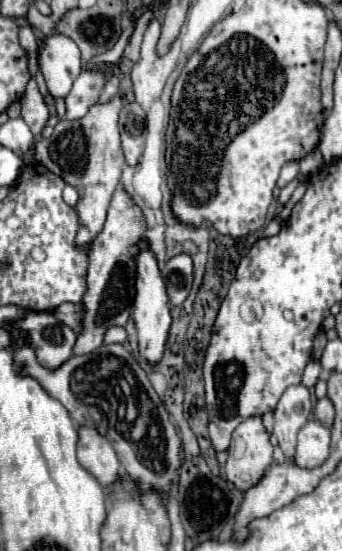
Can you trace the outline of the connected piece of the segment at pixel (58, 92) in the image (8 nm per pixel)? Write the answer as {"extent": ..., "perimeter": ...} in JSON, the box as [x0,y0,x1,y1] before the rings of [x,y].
{"extent":[41,35,81,99],"perimeter":[[[51,35],[41,49],[41,71],[45,75],[47,91],[53,99],[65,97],[81,73],[81,53],[67,35]]]}

